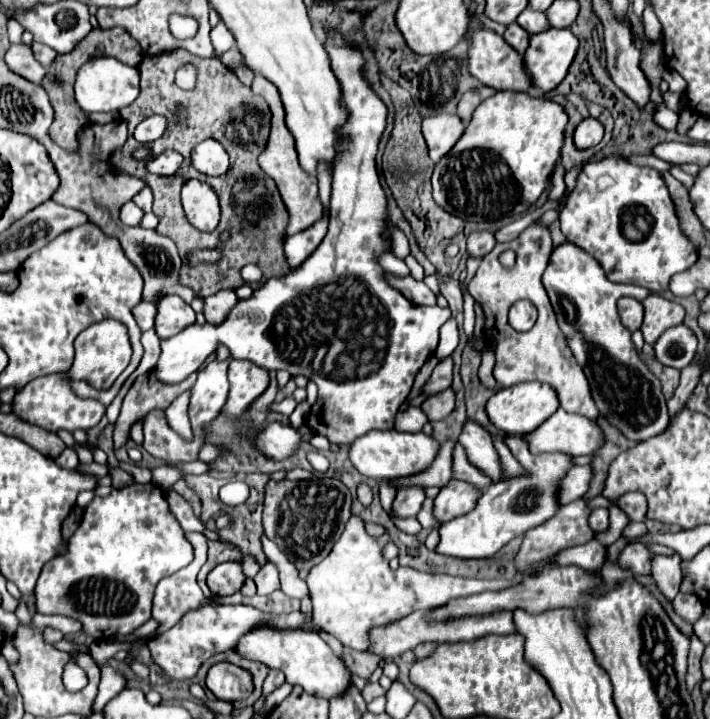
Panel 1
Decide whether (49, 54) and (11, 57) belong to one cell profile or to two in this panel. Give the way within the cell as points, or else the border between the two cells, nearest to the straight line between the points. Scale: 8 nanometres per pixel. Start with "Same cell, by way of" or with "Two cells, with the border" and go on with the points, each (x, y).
Two cells, with the border (32, 45), (34, 58), (44, 68), (47, 69)

